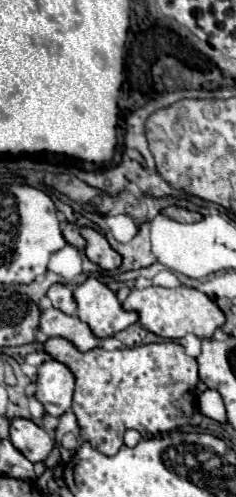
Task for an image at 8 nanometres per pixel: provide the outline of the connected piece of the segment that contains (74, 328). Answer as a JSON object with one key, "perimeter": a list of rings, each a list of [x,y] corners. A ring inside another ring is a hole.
{"perimeter":[[[55,307],[43,311],[41,331],[49,337],[71,339],[75,347],[79,347],[79,351],[91,351],[95,347],[101,347],[101,337],[97,337],[91,327],[87,327],[87,323],[83,323],[79,317],[65,315]]]}

